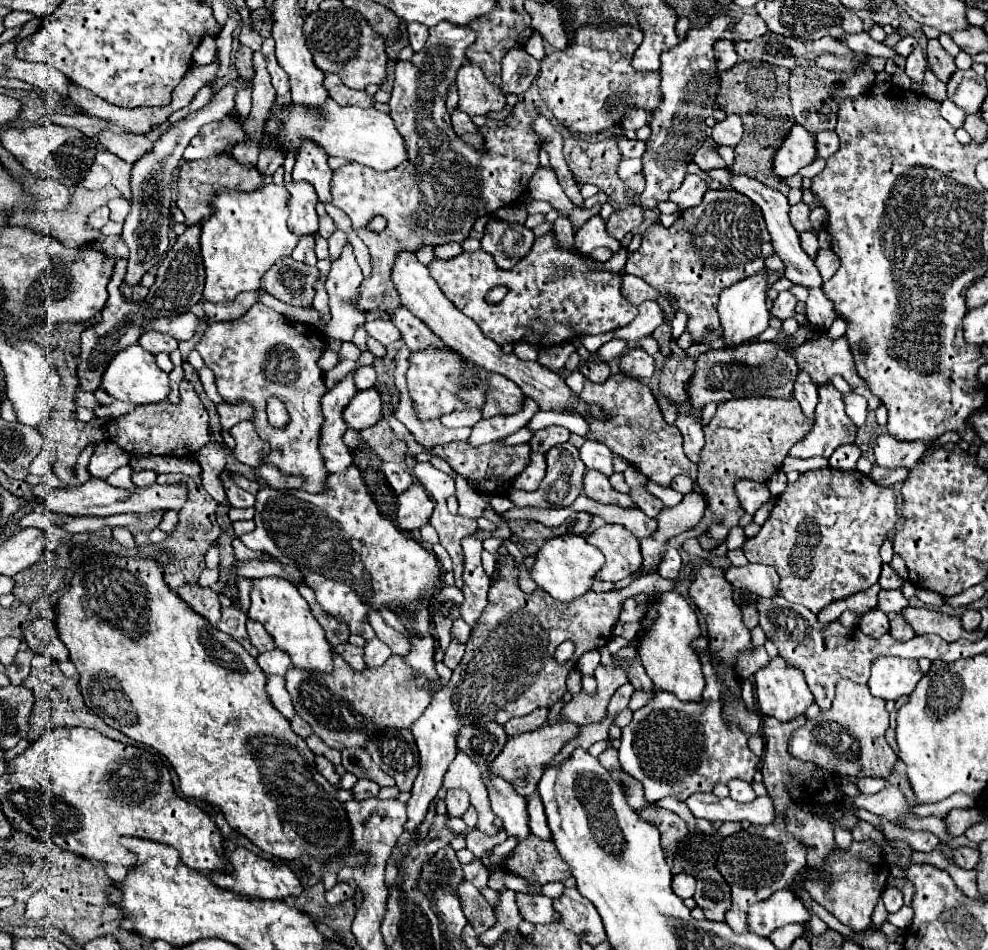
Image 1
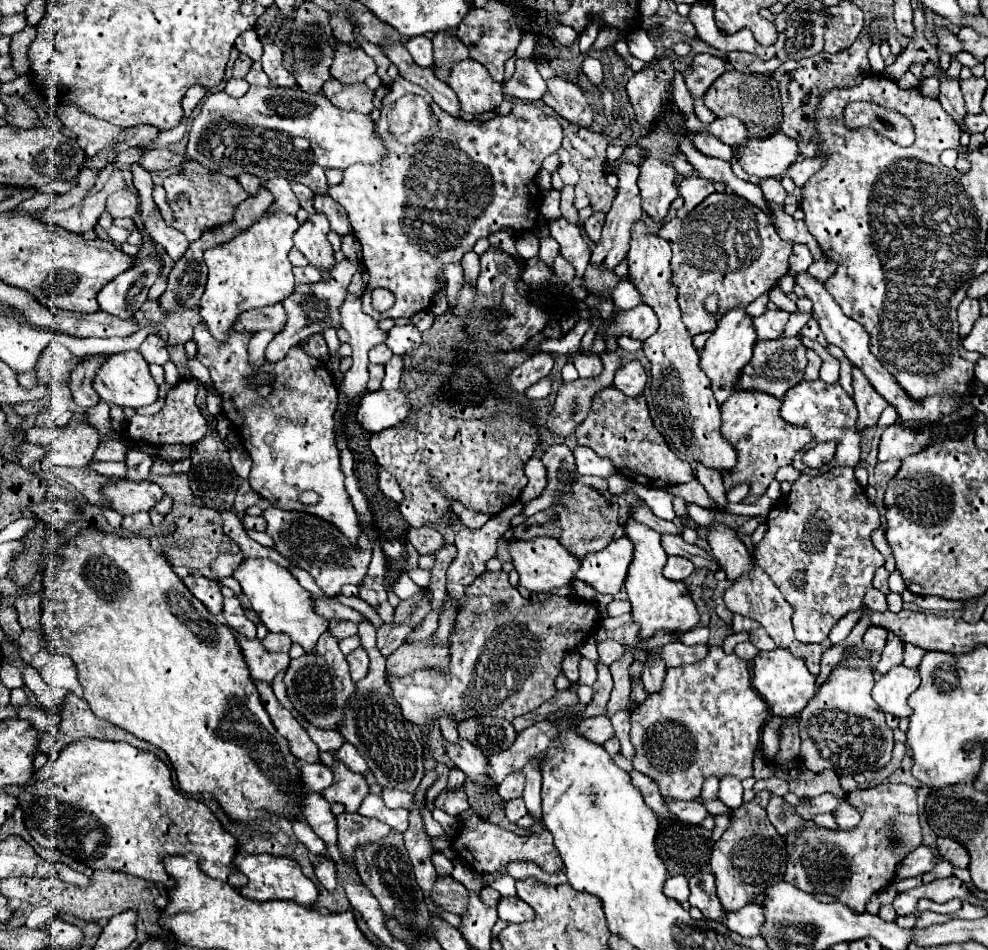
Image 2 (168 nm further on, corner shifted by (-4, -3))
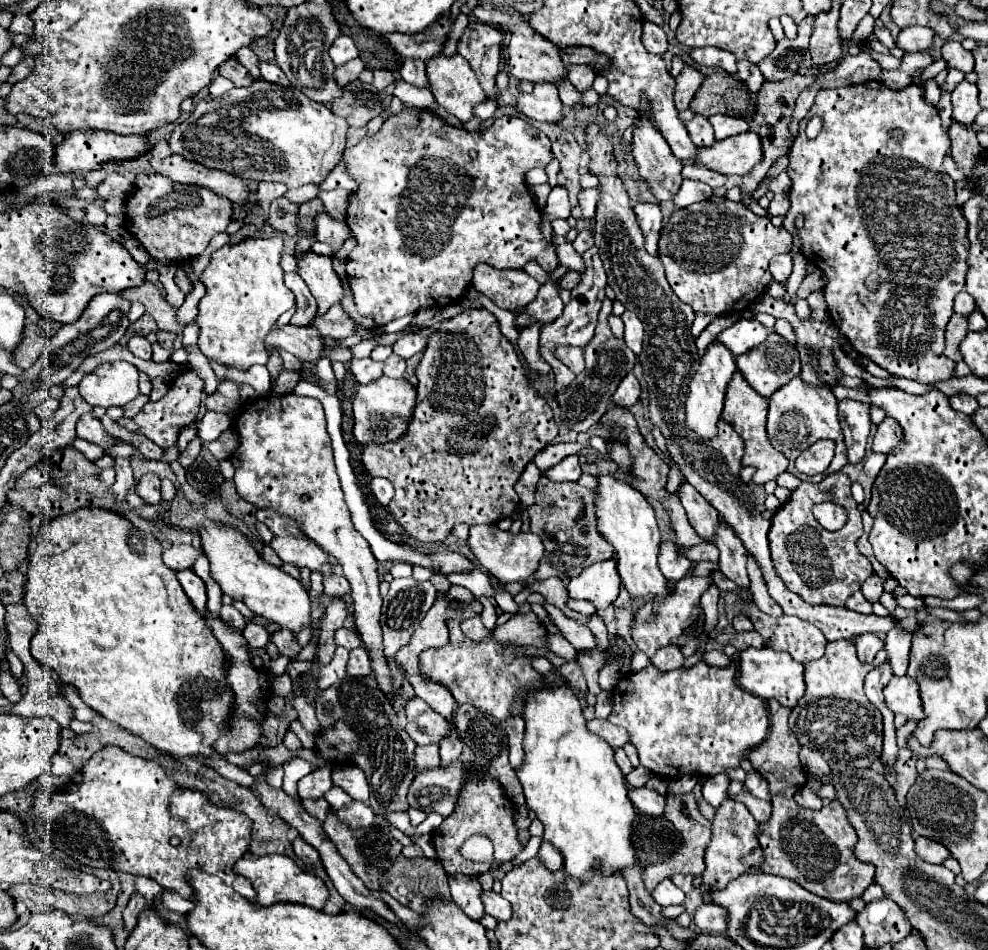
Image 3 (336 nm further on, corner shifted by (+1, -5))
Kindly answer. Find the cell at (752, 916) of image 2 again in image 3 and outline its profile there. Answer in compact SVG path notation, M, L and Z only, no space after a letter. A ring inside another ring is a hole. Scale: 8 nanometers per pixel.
M704 904L694 914L694 924L706 934L726 934L728 910L718 904Z

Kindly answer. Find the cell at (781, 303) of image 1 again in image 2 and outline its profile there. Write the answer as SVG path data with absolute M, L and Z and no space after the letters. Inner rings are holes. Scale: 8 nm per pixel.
M767 310L763 316L753 320L753 328L757 328L757 340L773 340L779 338L785 330L789 314L783 310Z

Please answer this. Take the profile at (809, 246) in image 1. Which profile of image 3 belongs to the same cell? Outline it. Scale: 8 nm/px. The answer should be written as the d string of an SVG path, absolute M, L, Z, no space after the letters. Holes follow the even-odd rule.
M780 254L780 256L772 258L770 272L776 282L786 282L788 276L792 274L792 254Z

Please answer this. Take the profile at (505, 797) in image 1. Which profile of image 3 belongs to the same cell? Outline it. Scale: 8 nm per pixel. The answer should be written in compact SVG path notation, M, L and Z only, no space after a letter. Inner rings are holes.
M412 698L406 704L406 732L418 746L428 746L430 742L440 744L442 738L450 736L450 722L436 714L426 702L420 698Z

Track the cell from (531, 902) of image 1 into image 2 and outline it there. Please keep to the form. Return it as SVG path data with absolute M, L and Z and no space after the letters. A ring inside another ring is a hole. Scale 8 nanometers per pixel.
M517 896L501 898L497 904L499 918L505 922L531 922L533 920L533 908L527 906Z

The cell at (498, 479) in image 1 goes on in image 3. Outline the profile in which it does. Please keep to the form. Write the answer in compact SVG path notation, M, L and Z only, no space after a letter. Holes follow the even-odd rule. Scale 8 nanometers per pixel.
M466 308L464 312L460 312L458 316L444 320L440 324L440 328L428 338L428 346L424 350L424 356L416 368L416 376L418 376L418 398L416 398L416 408L408 420L408 428L404 432L402 438L398 438L396 442L384 442L384 444L366 444L364 446L364 454L362 454L362 462L364 468L368 470L370 476L384 476L394 484L394 498L388 504L390 512L394 514L396 522L416 540L420 542L440 542L446 540L446 536L452 532L452 528L460 522L466 524L496 524L502 518L512 516L514 508L518 506L518 494L514 490L514 484L518 482L522 470L526 468L526 464L538 454L538 450L542 450L544 446L552 444L552 440L558 436L558 426L554 424L552 418L552 408L548 406L548 402L544 398L538 396L538 392L534 390L532 384L526 382L524 376L524 368L518 360L518 354L514 350L514 346L510 344L510 340L500 332L500 322L496 320L494 314L490 314L484 308Z

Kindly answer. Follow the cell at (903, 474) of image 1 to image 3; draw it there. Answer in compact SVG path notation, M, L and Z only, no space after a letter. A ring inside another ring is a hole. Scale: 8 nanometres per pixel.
M872 454L872 456L868 456L868 460L864 462L864 472L866 472L870 478L876 478L878 472L882 470L884 462L886 462L886 456L884 456L884 454Z

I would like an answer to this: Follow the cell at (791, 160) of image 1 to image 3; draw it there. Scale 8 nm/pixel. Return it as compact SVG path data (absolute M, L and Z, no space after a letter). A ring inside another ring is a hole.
M756 132L732 136L724 142L714 142L708 150L698 148L698 164L716 170L724 176L746 176L762 162L762 140Z

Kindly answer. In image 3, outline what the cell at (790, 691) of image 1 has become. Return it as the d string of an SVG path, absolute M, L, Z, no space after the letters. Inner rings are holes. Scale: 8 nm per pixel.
M746 648L740 652L738 682L750 694L762 700L778 700L786 708L794 708L804 696L804 666L796 662L788 652L774 652L772 648Z

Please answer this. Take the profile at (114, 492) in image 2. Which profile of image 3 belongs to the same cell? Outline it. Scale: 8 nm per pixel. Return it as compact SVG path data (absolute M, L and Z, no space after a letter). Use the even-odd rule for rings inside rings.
M154 474L142 476L136 484L136 494L146 504L158 504L160 502L160 478L156 478Z

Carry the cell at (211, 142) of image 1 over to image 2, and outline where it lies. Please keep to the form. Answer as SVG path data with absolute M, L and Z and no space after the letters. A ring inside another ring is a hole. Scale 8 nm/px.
M251 86L241 98L231 98L225 92L209 94L201 106L201 112L193 118L189 128L187 154L211 172L237 178L239 174L255 174L263 180L281 176L287 182L301 182L313 192L329 194L327 178L321 178L327 168L347 168L353 162L377 162L385 156L383 142L373 136L373 122L365 114L347 112L335 108L321 92L307 94L299 86L275 88L275 86Z

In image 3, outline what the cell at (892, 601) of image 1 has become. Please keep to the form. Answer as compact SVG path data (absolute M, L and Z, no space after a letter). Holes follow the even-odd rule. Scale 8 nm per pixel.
M856 592L856 594L852 594L852 598L848 598L848 608L856 610L860 614L872 614L872 604L864 598L862 592Z

